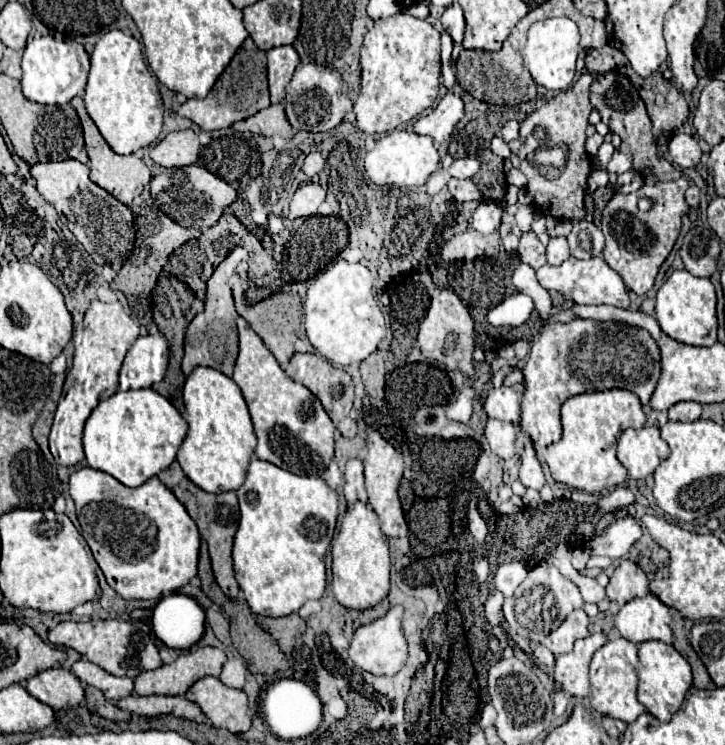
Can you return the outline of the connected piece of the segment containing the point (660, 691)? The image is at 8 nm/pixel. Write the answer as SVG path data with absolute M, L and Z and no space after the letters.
M642 642L638 648L638 702L658 718L660 722L668 722L672 714L682 706L688 688L692 686L692 670L690 664L678 654L678 650L664 642Z

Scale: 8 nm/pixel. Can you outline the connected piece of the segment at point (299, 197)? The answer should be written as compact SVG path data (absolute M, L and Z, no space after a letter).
M304 182L298 186L292 202L290 202L290 214L292 218L308 218L318 214L318 206L324 202L326 190L320 184Z

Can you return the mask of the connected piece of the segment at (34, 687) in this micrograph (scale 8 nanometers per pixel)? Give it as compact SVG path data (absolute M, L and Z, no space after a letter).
M50 668L26 680L26 690L54 710L78 706L84 700L80 680L64 668Z

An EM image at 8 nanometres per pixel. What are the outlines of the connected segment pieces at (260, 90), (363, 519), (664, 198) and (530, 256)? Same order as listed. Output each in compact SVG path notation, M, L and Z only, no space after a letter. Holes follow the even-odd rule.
M246 38L244 44L238 48L238 52L234 54L228 68L216 80L214 88L208 92L208 96L202 100L198 98L186 100L178 108L178 114L192 120L202 130L214 132L220 128L230 128L234 122L246 120L254 116L258 110L268 106L270 100L268 100L268 82L266 82L266 54L254 44L252 38ZM220 92L222 92L222 100L220 100Z
M356 502L352 508L348 508L340 532L332 544L332 594L336 600L348 608L348 610L368 610L376 604L380 604L390 592L390 552L388 542L384 534L380 532L380 522L374 510L368 504Z
M686 178L658 182L654 186L642 186L640 190L630 194L614 194L602 212L602 232L606 236L606 246L602 252L604 260L612 270L622 276L624 284L638 296L644 296L654 286L656 274L680 234L682 216L688 214L688 204L684 202L686 190ZM640 198L648 198L654 202L648 212L638 210L636 202Z
M534 232L520 240L520 248L518 248L518 256L520 260L524 260L526 264L530 264L534 270L540 270L546 264L546 254L544 254L544 246L536 240Z

